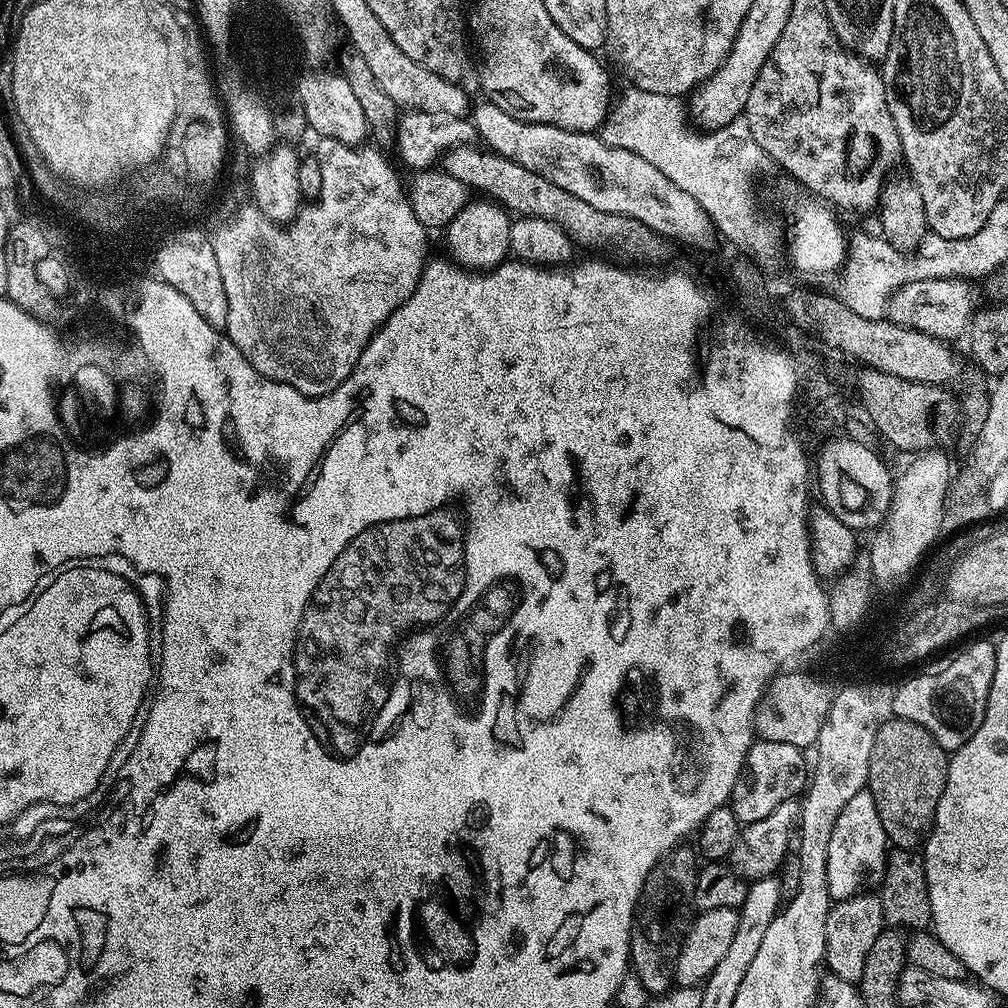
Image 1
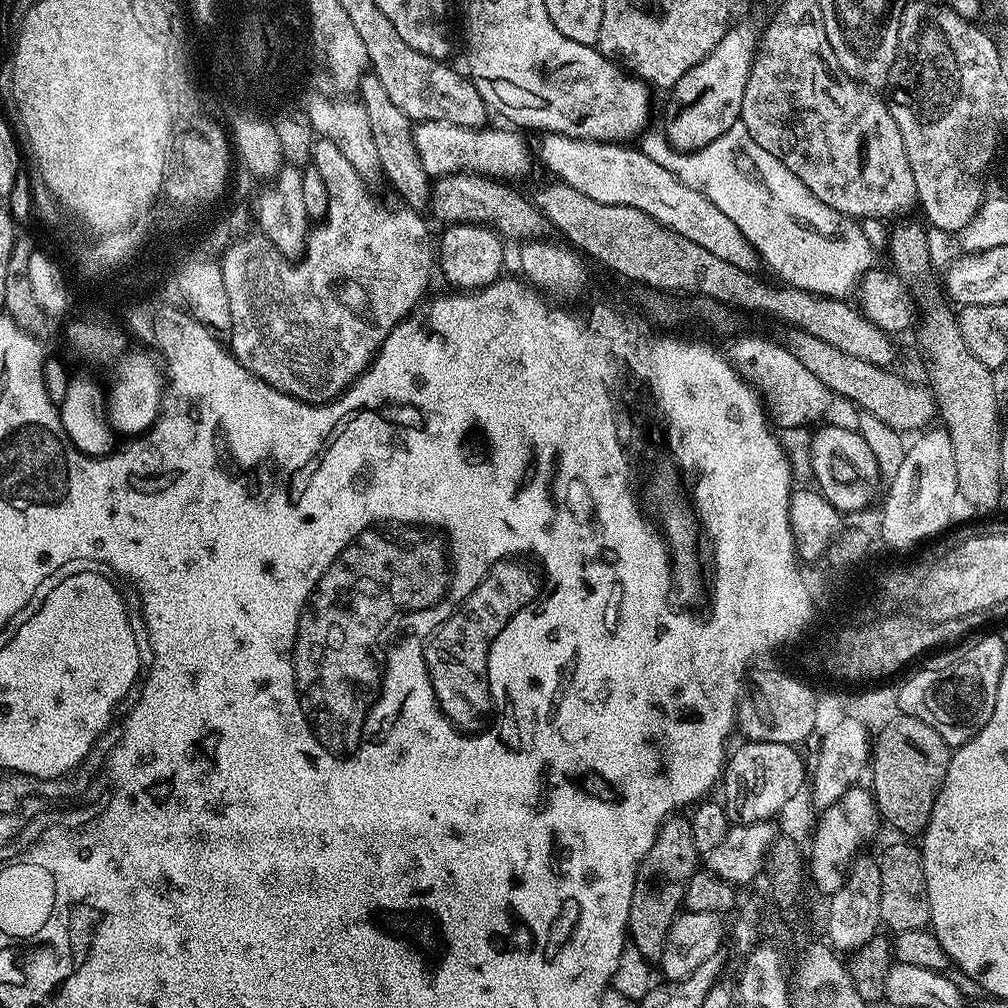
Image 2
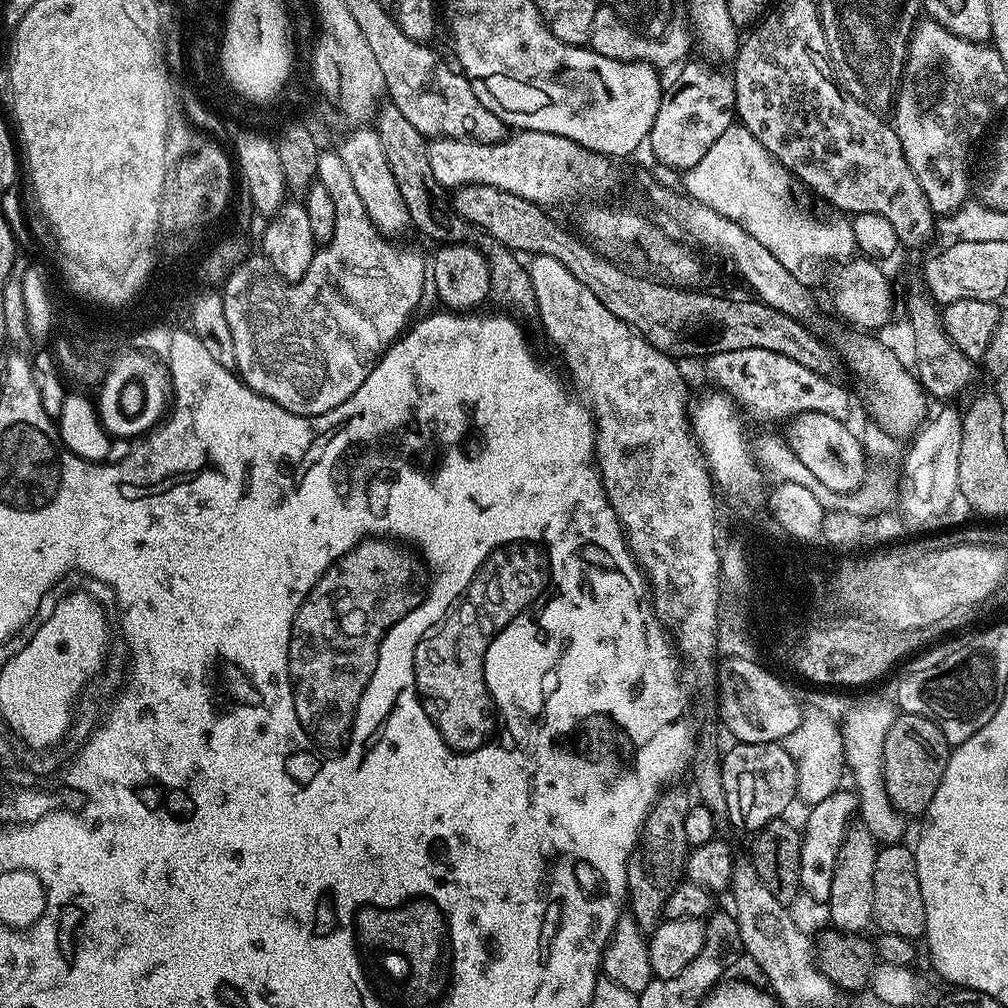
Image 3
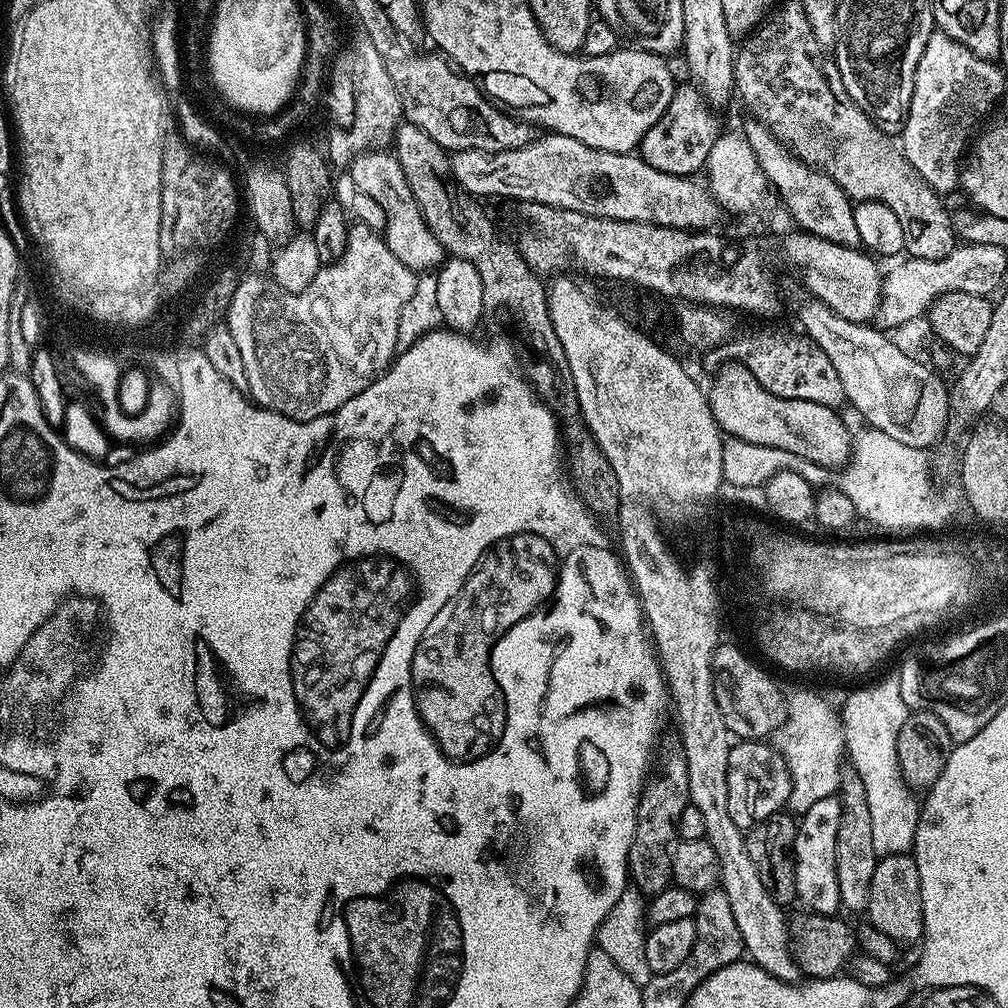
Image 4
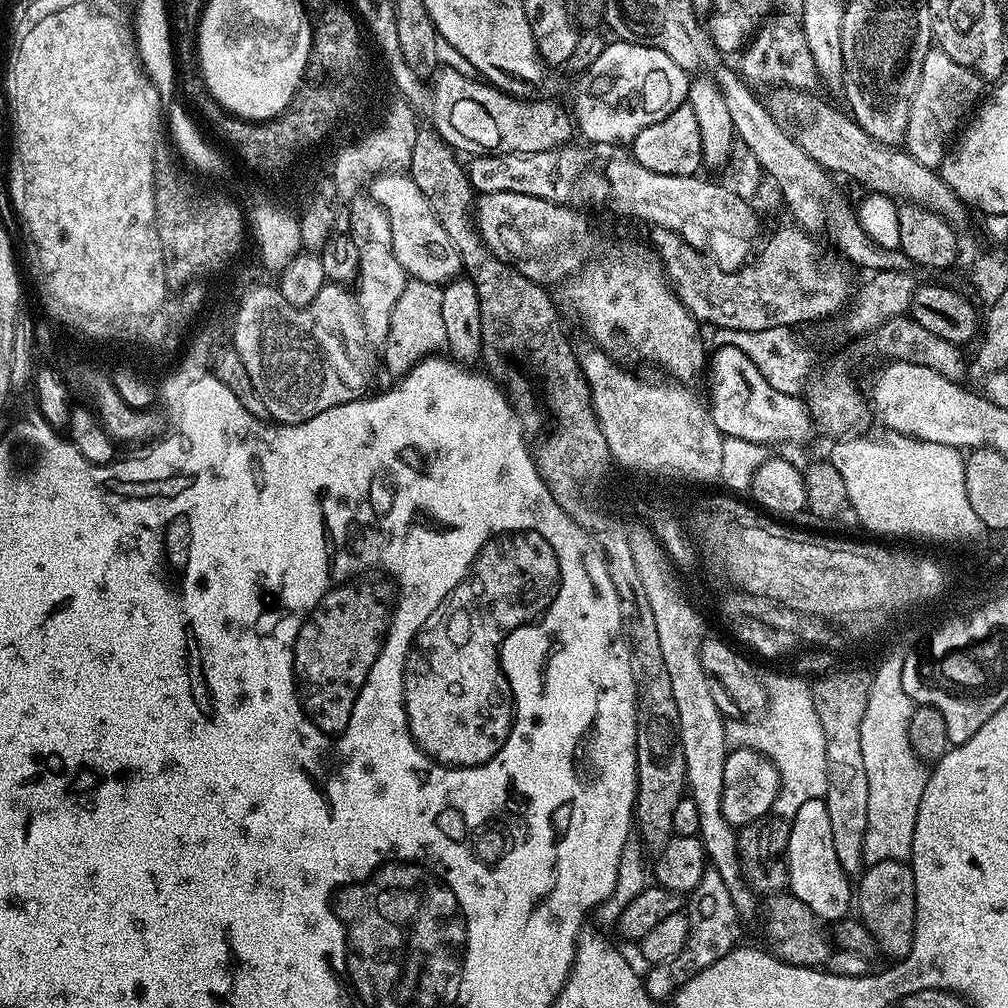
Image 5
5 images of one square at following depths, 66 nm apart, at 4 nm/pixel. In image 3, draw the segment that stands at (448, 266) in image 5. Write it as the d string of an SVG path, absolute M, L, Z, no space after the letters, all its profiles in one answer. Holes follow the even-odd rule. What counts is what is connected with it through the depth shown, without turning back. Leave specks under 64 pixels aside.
M370 126L355 127L339 145L336 151L342 162L346 163L346 170L349 171L354 183L354 190L361 198L362 204L366 207L367 214L374 222L376 228L384 236L389 238L397 237L411 225L409 211L402 199L398 189L398 182L395 181L394 172L386 159L386 152L382 147L380 135Z

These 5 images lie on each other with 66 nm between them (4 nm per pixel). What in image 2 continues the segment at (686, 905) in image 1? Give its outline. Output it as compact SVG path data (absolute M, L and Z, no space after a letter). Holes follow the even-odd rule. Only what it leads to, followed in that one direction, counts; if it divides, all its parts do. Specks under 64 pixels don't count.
M676 814L664 821L654 846L644 855L640 869L636 872L634 898L630 898L628 934L630 944L637 948L649 962L659 961L666 946L670 926L684 908L684 895L690 886L690 878L698 871L702 853L694 846L691 819Z

